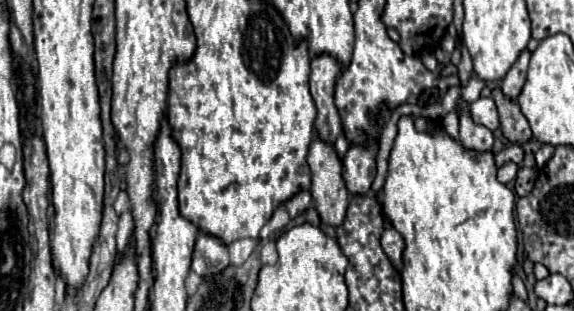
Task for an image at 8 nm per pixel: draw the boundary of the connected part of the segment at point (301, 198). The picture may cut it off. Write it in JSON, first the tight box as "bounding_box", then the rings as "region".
{"bounding_box":[286,190,312,216],"region":[[[302,190],[298,194],[294,194],[288,202],[286,202],[286,210],[290,212],[290,216],[298,216],[300,212],[304,212],[306,208],[312,206],[312,196],[310,196],[310,190]]]}

